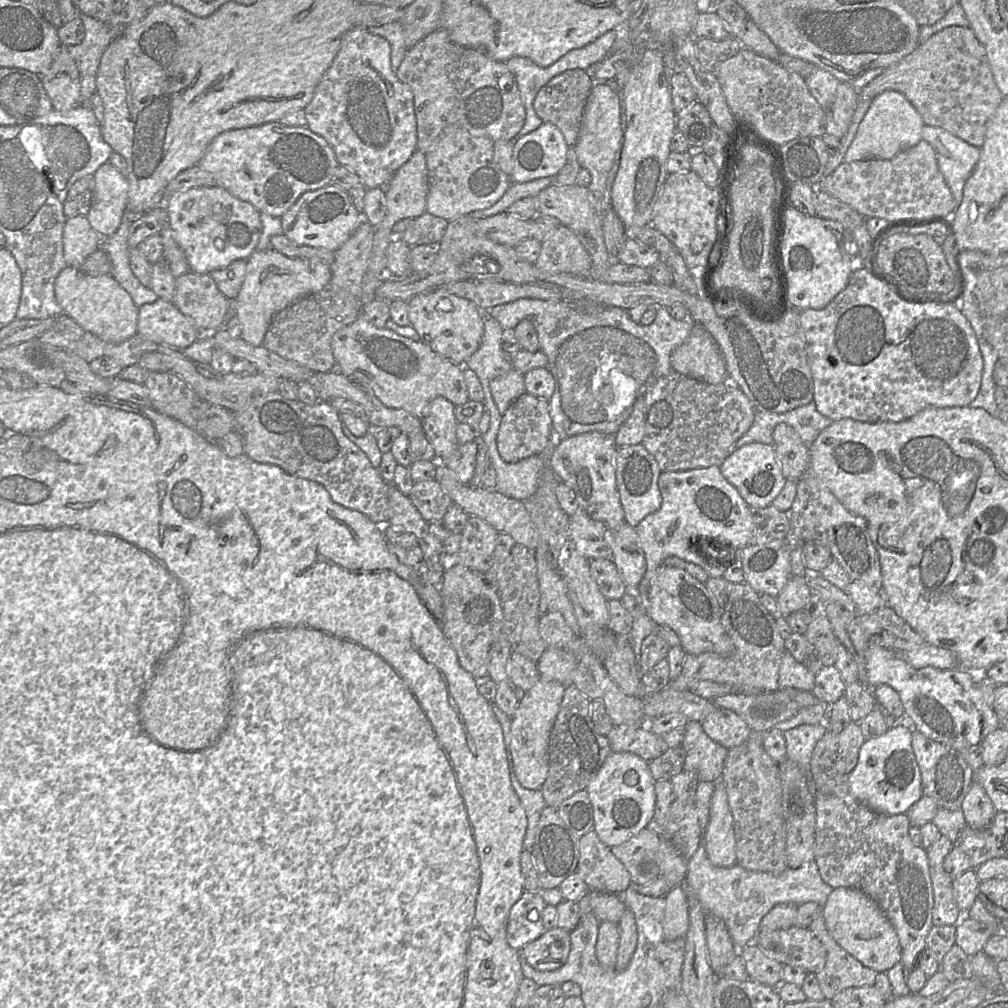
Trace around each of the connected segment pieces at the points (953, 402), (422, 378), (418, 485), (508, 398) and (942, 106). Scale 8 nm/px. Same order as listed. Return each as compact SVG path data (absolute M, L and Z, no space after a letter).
M855 265L846 287L825 308L801 311L800 322L805 337L807 362L813 379L813 402L817 411L832 421L853 419L867 423L901 422L928 407L966 407L979 393L983 358L975 332L962 313L960 306L916 303L912 297L908 301L903 300L890 288L887 280L880 279L876 273L862 265Z
M360 313L350 325L338 330L331 342L336 367L347 379L370 389L375 397L386 407L404 409L422 420L428 404L436 397L444 397L454 406L469 400L462 367L446 357L432 351L428 345L400 336L387 328L377 328Z
M435 479L415 482L408 497L427 523L443 521L453 504Z
M512 368L493 379L490 383L490 390L499 413L503 415L509 406L526 392L524 374Z
M960 26L946 27L935 33L911 54L885 68L858 92L858 98L872 100L886 90L902 93L924 124L942 128L977 148L982 147L987 123L1003 99L984 46L970 27Z

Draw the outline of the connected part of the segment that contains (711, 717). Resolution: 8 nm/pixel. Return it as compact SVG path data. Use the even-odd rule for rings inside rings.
M720 707L705 716L701 720L701 726L713 741L727 749L741 745L752 732L735 712Z

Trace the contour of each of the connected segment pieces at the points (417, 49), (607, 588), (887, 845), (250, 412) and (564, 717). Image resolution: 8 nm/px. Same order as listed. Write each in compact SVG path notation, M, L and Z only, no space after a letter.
M445 29L434 30L409 48L395 74L413 92L417 124L417 150L424 154L435 145L448 126L459 126L473 136L487 137L496 142L514 140L524 125L525 107L515 78L509 72L506 63L492 59L480 49L456 44Z
M612 559L590 560L589 571L599 591L607 600L620 600L628 591Z
M819 792L815 795L814 861L821 878L833 889L855 888L872 898L893 925L901 948L901 963L909 970L917 965L917 957L926 948L926 938L931 930L933 888L926 850L916 846L909 837L910 820L906 813L886 815L861 803L849 793L830 796Z
M278 392L254 398L247 406L234 413L236 432L243 443L244 454L258 463L272 464L286 473L321 484L332 500L346 508L356 510L378 525L387 525L390 520L388 503L389 483L383 480L365 453L343 433L339 413L322 401L307 405L300 400L289 400Z
M566 685L548 741L548 774L541 787L547 806L557 809L575 792L586 789L612 752L606 736L599 734L590 718L590 700L575 686Z

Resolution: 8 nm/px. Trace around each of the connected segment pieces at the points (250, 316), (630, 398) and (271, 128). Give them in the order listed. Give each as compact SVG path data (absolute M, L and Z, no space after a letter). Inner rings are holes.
M272 248L256 249L246 260L244 282L233 301L234 315L242 325L241 338L252 346L261 346L276 313L320 291L330 280L330 268L321 261L290 258Z
M548 300L547 304L551 304L551 306L544 306L544 315L537 315L535 321L531 322L533 323L538 335L539 349L547 356L548 361L546 368L551 372L555 382L554 392L552 397L548 400L548 404L553 434L556 441L561 441L566 438L587 432L600 432L606 435L614 435L618 431L621 424L624 423L630 416L636 399L640 396L644 396L646 391L651 388L658 379L670 374L673 371L670 364L671 354L675 348L683 344L688 339L694 324L691 319L674 319L669 313L669 308L664 306L657 307L656 317L651 324L642 325L640 323L635 323L630 318L628 310L622 309L620 307L605 305L577 305L576 303L571 303L567 300ZM604 385L610 385L613 390L614 400L610 404L604 404L601 401L600 390Z
M275 121L219 134L197 165L214 177L217 186L226 189L234 197L249 202L260 213L281 218L302 194L331 184L339 163L329 143L307 126L286 126Z

